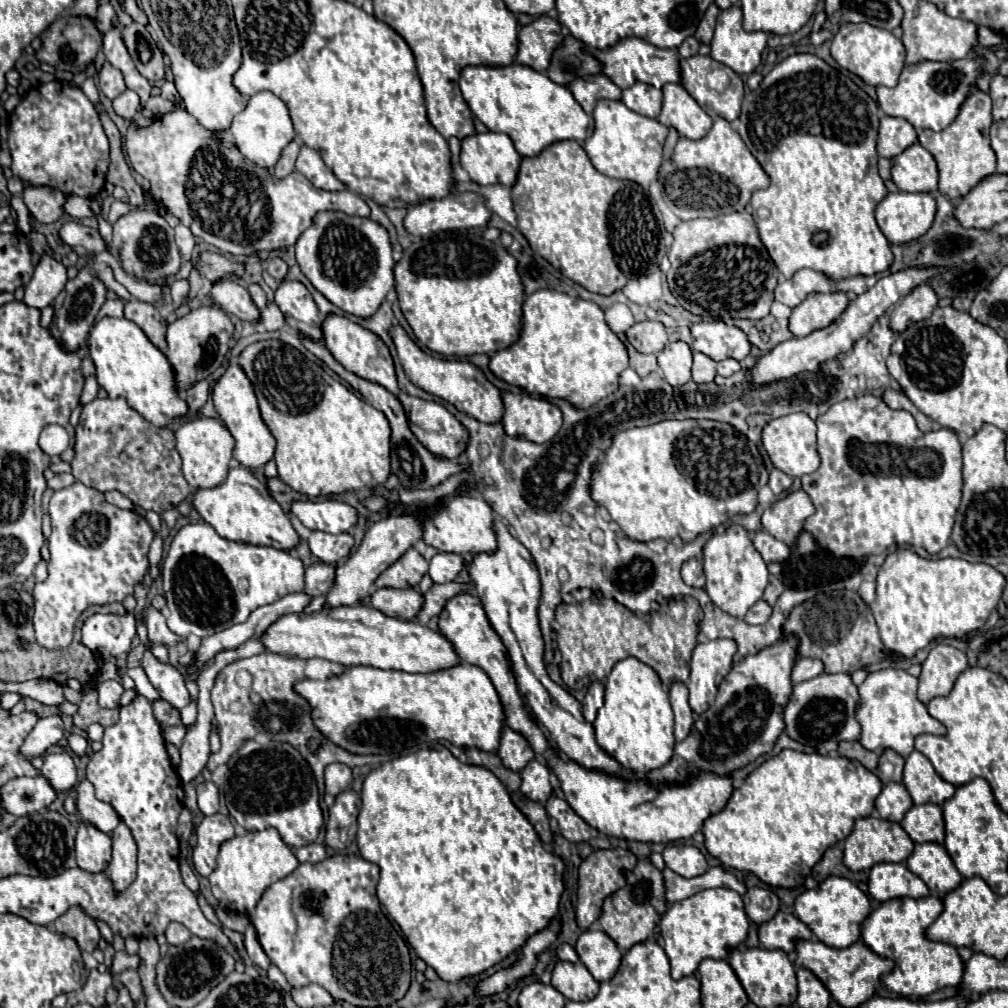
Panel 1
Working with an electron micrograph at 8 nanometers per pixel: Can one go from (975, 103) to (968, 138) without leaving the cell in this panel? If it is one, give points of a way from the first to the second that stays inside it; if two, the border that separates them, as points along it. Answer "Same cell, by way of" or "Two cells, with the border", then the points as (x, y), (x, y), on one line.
Same cell, by way of (962, 123)

